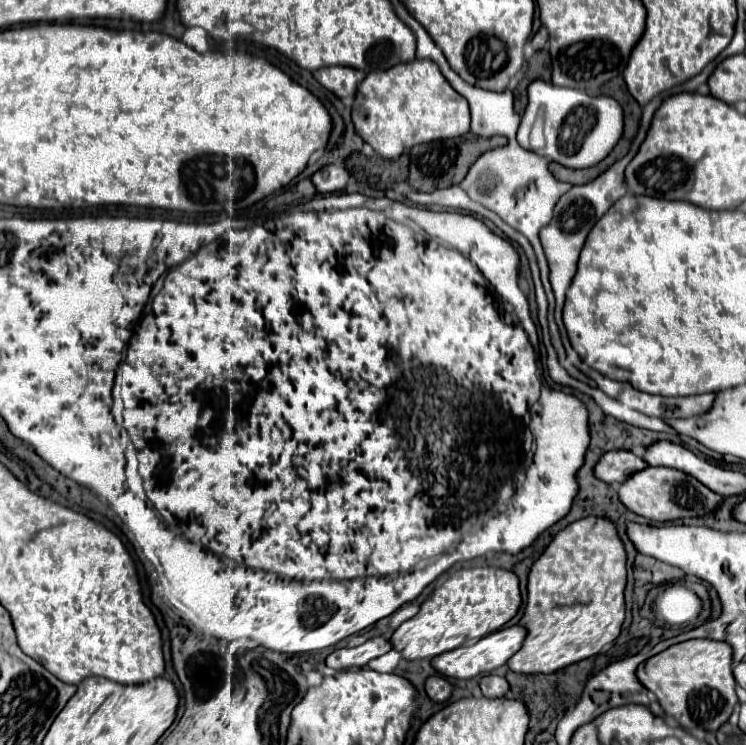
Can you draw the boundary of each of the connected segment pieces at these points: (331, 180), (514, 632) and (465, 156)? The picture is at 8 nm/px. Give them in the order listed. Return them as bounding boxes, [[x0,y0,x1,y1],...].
[[312,164,348,194],[432,626,526,680],[408,134,506,192]]

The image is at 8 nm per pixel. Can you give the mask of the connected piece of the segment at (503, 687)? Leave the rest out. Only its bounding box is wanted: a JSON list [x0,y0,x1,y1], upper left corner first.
[480,674,508,698]

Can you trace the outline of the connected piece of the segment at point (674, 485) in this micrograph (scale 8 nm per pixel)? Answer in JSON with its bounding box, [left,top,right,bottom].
[618,468,722,522]

